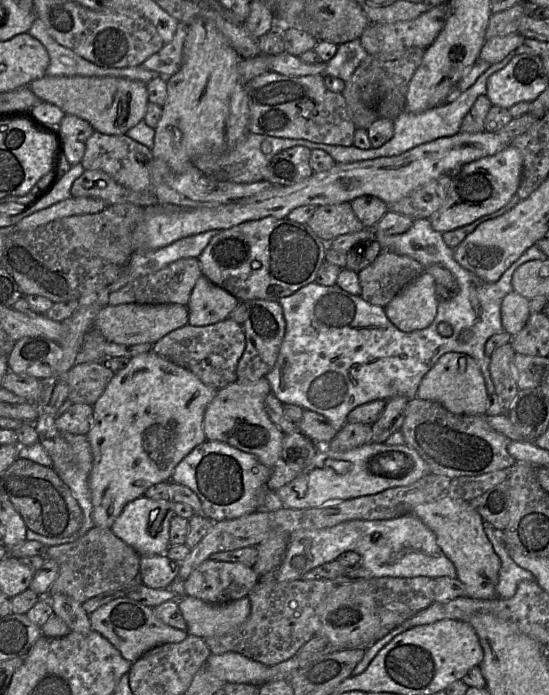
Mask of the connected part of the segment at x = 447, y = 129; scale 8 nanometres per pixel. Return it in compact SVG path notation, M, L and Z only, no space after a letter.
M509 53L501 61L491 65L489 69L487 69L483 74L478 77L476 82L471 87L469 87L455 100L448 104L438 105L430 110L426 110L421 113L413 113L404 110L398 115L398 117L393 120L394 133L392 138L380 148L370 148L368 150L364 150L359 149L354 145L339 146L321 144L321 146L319 146L319 149L327 152L330 156L332 156L335 163L351 163L362 160L376 159L380 157L397 156L421 144L433 141L438 138L453 136L460 132L462 120L468 113L476 99L480 95L486 95L486 84L488 78L495 72L505 67L509 63L509 61L516 55L517 54Z

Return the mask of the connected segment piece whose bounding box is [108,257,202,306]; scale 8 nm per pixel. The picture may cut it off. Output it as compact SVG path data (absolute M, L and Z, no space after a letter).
M198 258L179 259L159 271L137 278L111 293L108 298L108 305L116 306L130 303L146 305L187 305L195 283L201 275L202 271Z

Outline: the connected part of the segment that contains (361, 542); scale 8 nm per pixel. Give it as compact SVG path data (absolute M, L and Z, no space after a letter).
M410 513L389 520L350 520L325 529L298 530L290 534L285 556L276 569L276 580L302 579L310 570L338 559L347 551L357 552L361 556L360 565L374 577L457 578L456 568L438 546L434 532Z

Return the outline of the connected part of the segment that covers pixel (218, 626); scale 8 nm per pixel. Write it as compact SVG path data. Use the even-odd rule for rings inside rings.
M184 595L179 599L179 609L186 622L188 635L205 639L225 635L236 629L249 616L251 605L248 596L213 604Z

